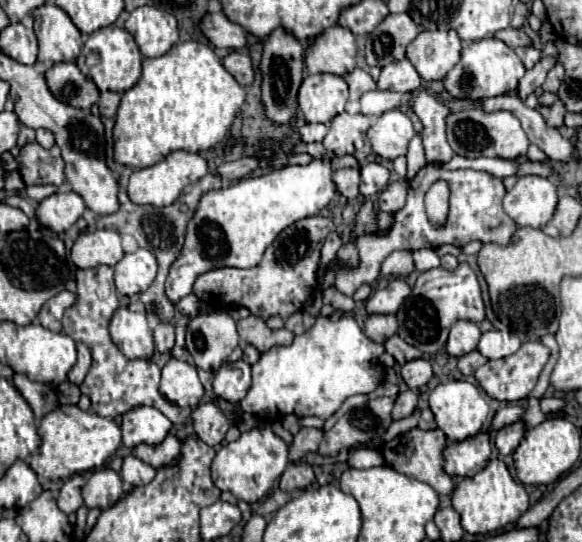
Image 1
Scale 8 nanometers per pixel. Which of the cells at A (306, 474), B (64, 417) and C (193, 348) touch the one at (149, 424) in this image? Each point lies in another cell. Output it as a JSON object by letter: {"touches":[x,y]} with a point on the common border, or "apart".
{"A":"apart","B":{"touches":[120,432]},"C":"apart"}

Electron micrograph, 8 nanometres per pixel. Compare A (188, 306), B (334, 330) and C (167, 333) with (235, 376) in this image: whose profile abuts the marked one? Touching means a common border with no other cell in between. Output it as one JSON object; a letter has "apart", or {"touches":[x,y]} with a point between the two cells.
{"A":"apart","B":{"touches":[249,386]},"C":"apart"}

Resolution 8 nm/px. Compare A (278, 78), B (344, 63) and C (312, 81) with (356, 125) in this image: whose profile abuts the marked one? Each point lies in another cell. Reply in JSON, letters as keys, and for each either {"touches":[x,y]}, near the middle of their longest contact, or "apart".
{"A":"apart","B":"apart","C":{"touches":[343,112]}}

